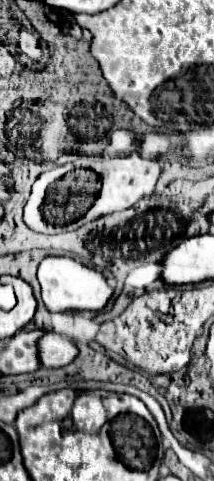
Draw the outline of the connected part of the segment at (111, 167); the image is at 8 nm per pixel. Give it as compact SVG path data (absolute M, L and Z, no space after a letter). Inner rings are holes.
M131 153L127 157L81 157L77 163L65 165L65 175L67 171L91 171L91 175L99 179L99 191L95 191L95 199L91 199L91 207L83 211L83 219L79 219L79 223L89 223L103 215L133 207L141 197L151 195L155 191L161 173L155 161L141 159L139 153ZM115 193L117 193L117 203L115 203Z

